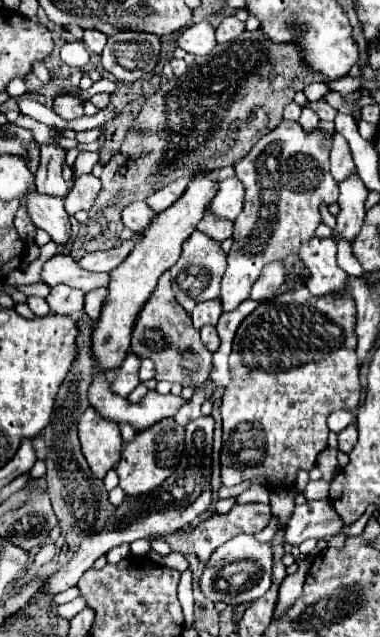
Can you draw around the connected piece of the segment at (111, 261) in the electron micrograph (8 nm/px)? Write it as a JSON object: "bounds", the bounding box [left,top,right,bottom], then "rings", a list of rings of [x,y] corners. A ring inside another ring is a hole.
{"bounds":[78,232,142,272],"rings":[[[142,232],[140,234],[134,234],[130,240],[124,240],[120,246],[116,246],[112,250],[86,254],[78,264],[82,268],[86,268],[86,270],[92,270],[92,272],[112,272],[132,252],[132,246],[136,246],[138,238],[142,238]]]}

